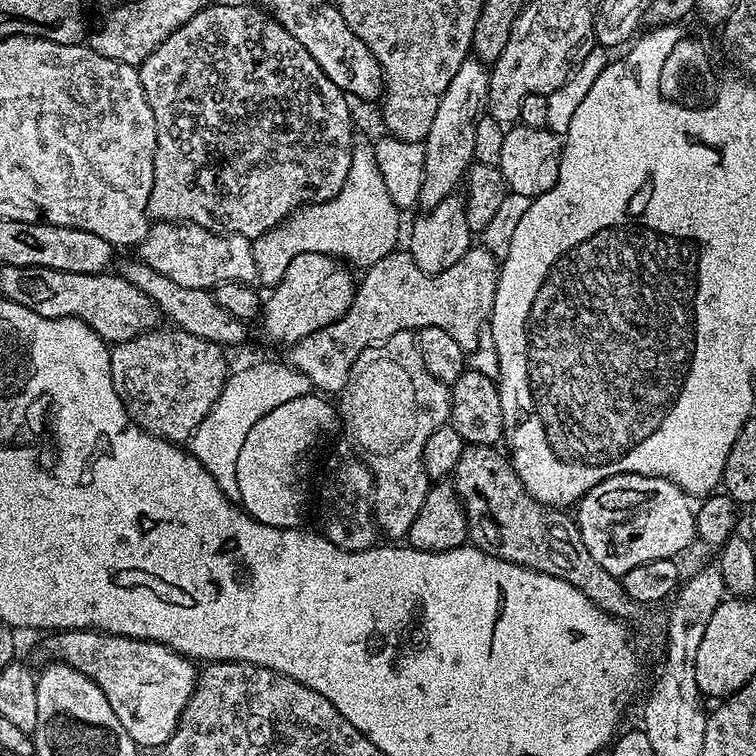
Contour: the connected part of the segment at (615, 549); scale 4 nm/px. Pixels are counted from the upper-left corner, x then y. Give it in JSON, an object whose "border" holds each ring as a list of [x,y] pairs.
{"border":[[[633,472],[611,476],[591,488],[576,510],[574,519],[580,526],[586,550],[594,554],[594,562],[602,570],[610,570],[610,574],[619,577],[626,570],[634,570],[634,566],[679,557],[679,552],[686,551],[697,539],[693,501],[687,492],[661,476]]]}

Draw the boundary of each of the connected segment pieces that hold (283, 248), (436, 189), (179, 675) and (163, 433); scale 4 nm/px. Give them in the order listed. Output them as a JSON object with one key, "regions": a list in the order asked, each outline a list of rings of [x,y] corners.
{"regions":[[[[353,147],[350,172],[342,190],[338,190],[334,198],[297,208],[278,227],[252,241],[256,277],[259,283],[275,286],[282,274],[286,274],[286,266],[290,266],[298,254],[326,254],[353,265],[356,263],[360,270],[366,270],[374,261],[397,251],[400,216],[401,209],[397,208],[382,182],[373,149]]],[[[469,58],[458,66],[458,74],[450,78],[442,102],[438,102],[438,111],[434,113],[434,122],[430,122],[428,137],[422,141],[424,150],[424,177],[420,187],[421,209],[433,208],[447,196],[453,195],[467,177],[476,155],[474,154],[474,126],[478,126],[482,109],[488,95],[489,69],[481,61]]],[[[65,628],[63,630],[53,631],[44,640],[44,652],[52,662],[59,662],[61,664],[69,664],[74,670],[78,670],[82,674],[86,674],[86,678],[90,678],[90,682],[94,682],[98,686],[98,690],[102,690],[102,694],[106,694],[106,698],[110,702],[110,710],[114,710],[114,714],[118,714],[118,722],[122,722],[122,726],[126,726],[126,730],[130,734],[130,738],[141,749],[156,748],[159,749],[167,742],[174,734],[174,730],[180,721],[182,710],[188,704],[188,700],[192,697],[192,691],[196,688],[196,678],[198,675],[198,668],[193,661],[189,660],[187,656],[178,654],[174,649],[168,648],[165,644],[158,642],[150,642],[149,640],[139,640],[138,638],[126,638],[125,636],[115,636],[109,632],[96,632],[92,628]]],[[[168,326],[111,345],[110,374],[118,398],[137,426],[164,440],[184,442],[218,402],[230,367],[221,345],[164,327]]]]}

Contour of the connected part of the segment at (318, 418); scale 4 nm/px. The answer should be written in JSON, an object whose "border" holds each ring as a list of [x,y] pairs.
{"border":[[[320,394],[294,398],[294,402],[285,402],[278,406],[278,410],[270,410],[266,418],[258,418],[250,434],[246,434],[246,442],[242,442],[242,450],[238,453],[238,500],[244,511],[258,522],[275,528],[298,528],[305,523],[303,520],[304,507],[308,504],[308,459],[311,458],[316,443],[338,424],[337,405],[328,400],[331,399]]]}

